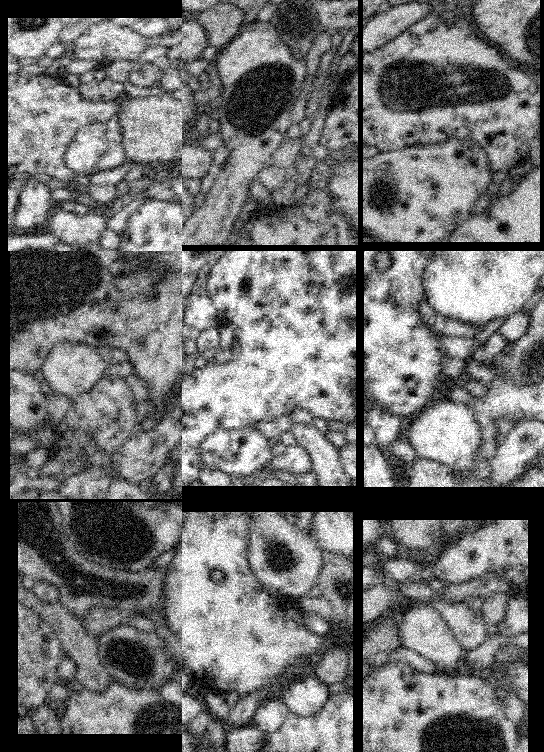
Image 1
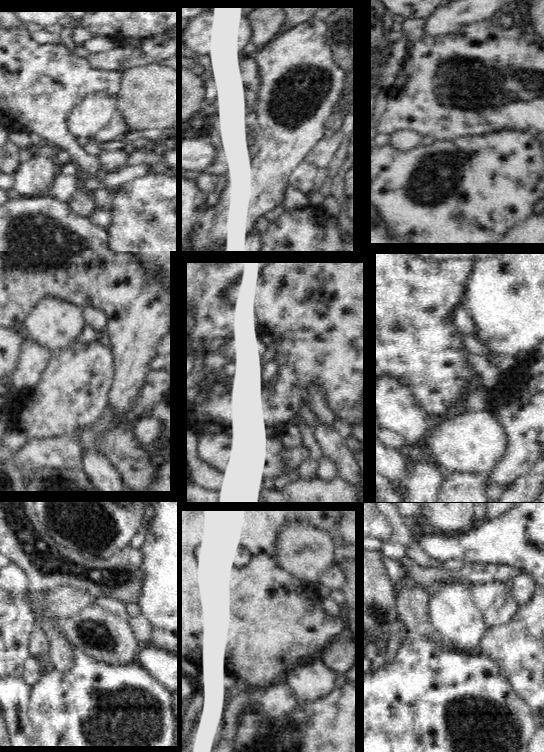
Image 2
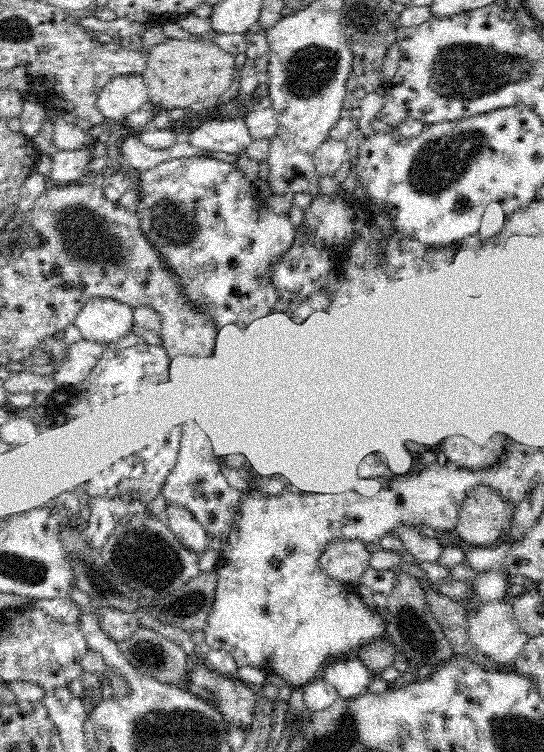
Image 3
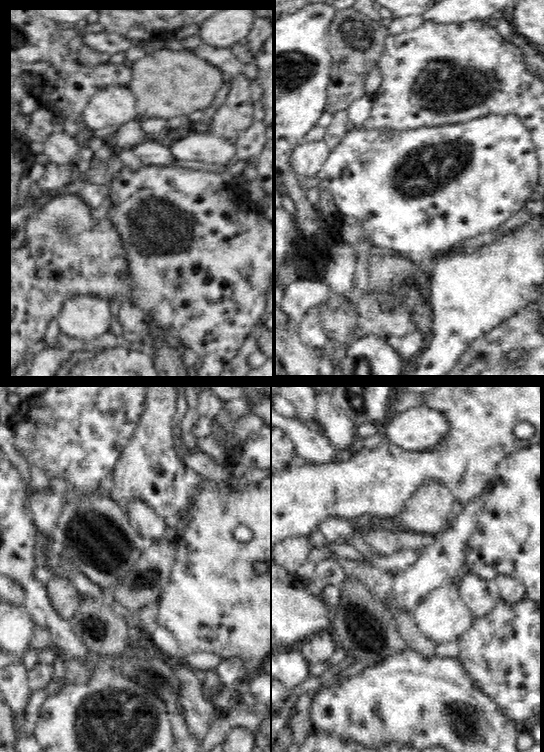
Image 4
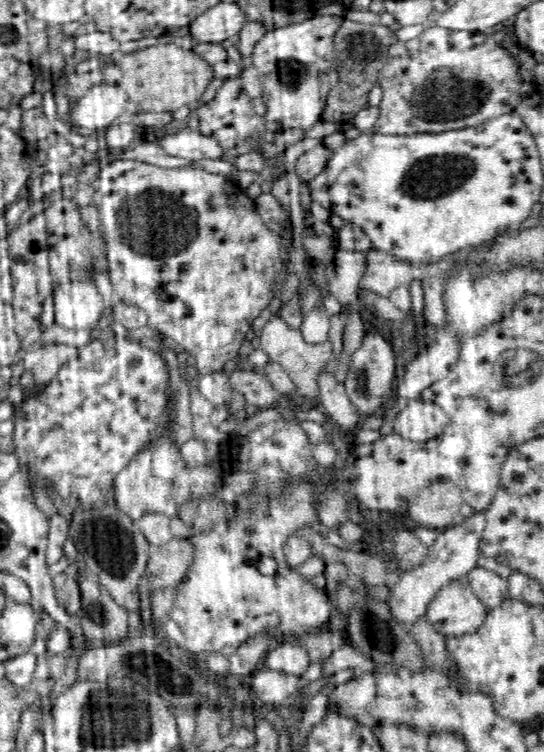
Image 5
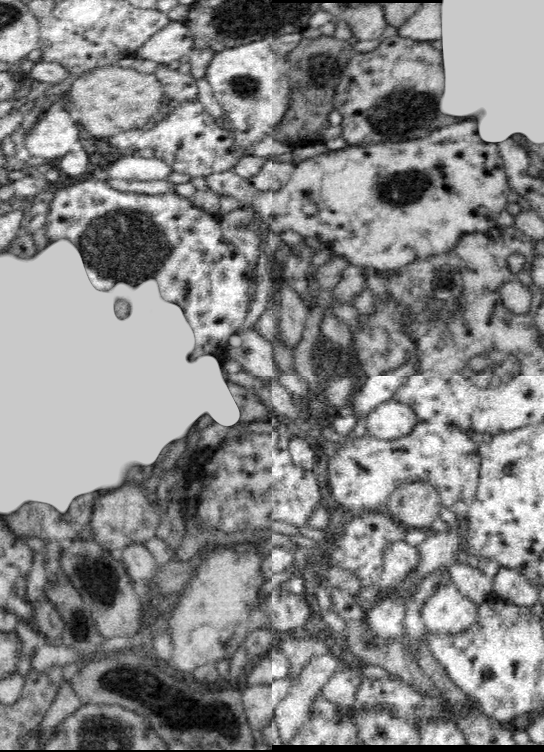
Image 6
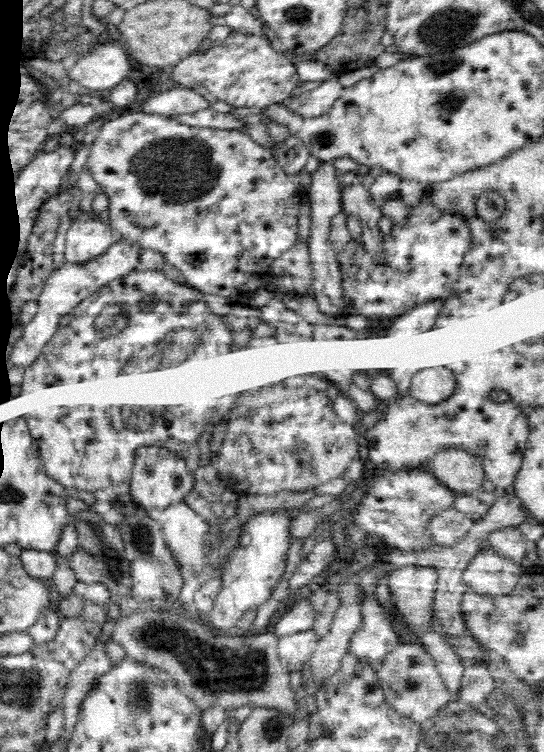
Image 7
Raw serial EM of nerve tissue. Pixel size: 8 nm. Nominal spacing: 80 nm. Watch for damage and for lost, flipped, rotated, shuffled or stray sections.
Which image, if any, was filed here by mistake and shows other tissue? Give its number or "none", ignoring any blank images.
none

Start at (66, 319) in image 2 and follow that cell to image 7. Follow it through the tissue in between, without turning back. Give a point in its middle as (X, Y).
(88, 238)

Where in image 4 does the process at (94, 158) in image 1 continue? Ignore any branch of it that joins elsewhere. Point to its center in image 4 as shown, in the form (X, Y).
(113, 107)

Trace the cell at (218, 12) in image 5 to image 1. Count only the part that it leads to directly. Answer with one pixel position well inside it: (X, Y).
(187, 41)

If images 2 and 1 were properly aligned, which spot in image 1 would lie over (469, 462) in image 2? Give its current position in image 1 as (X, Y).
(435, 444)

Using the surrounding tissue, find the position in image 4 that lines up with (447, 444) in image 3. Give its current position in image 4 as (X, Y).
(401, 438)

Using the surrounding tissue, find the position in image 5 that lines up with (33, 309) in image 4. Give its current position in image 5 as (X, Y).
(30, 309)

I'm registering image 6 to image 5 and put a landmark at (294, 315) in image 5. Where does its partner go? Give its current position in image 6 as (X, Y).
(265, 336)

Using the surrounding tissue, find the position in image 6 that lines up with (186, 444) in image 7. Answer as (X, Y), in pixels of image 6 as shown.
(141, 487)

